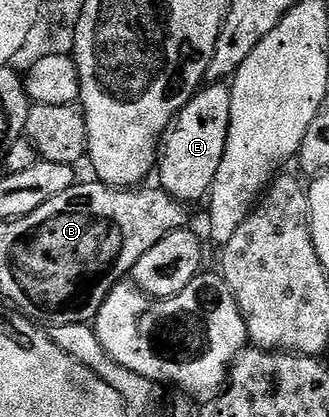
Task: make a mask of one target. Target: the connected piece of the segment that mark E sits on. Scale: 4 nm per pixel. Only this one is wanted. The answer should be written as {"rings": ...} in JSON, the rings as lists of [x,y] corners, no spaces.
{"rings":[[[205,85],[180,109],[163,139],[158,154],[158,185],[182,203],[203,203],[211,195],[218,164],[222,164],[222,152],[226,152],[231,99],[232,91],[227,85]]]}

